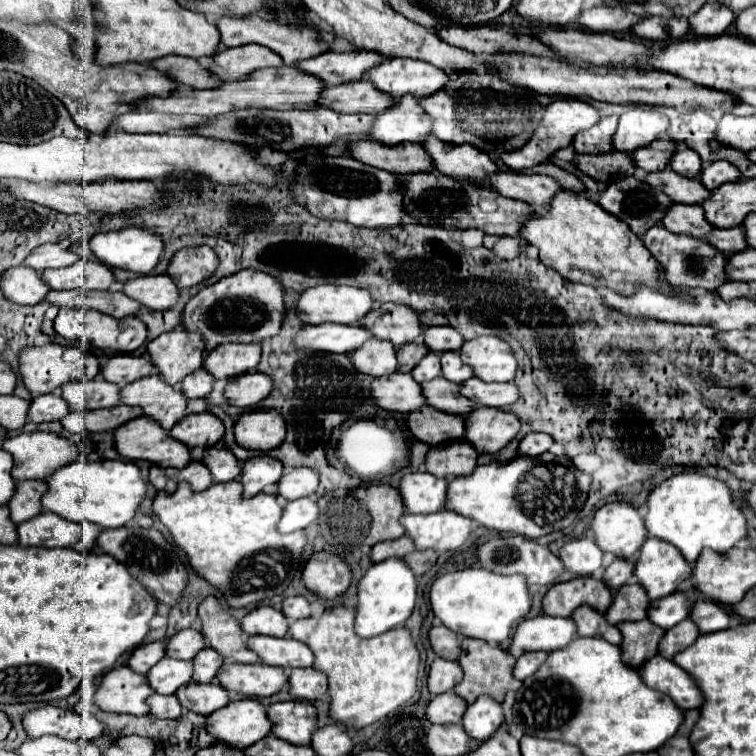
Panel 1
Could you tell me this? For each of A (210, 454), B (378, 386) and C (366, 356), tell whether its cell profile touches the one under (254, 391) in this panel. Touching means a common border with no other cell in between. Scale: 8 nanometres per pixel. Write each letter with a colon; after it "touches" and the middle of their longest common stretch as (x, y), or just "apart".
A: apart
B: apart
C: apart

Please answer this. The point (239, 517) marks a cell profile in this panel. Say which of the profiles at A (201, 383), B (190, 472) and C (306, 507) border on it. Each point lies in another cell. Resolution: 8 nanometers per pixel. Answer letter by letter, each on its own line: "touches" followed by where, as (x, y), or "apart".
A: apart
B: touches (193, 489)
C: touches (285, 533)

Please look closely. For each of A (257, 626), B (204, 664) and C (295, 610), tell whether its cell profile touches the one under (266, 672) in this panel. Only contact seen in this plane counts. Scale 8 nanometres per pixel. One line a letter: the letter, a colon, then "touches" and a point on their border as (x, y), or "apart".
A: apart
B: touches (217, 670)
C: apart

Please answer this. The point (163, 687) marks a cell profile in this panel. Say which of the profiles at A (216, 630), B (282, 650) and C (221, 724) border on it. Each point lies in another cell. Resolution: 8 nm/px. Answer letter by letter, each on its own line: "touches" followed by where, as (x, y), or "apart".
A: apart
B: apart
C: apart

